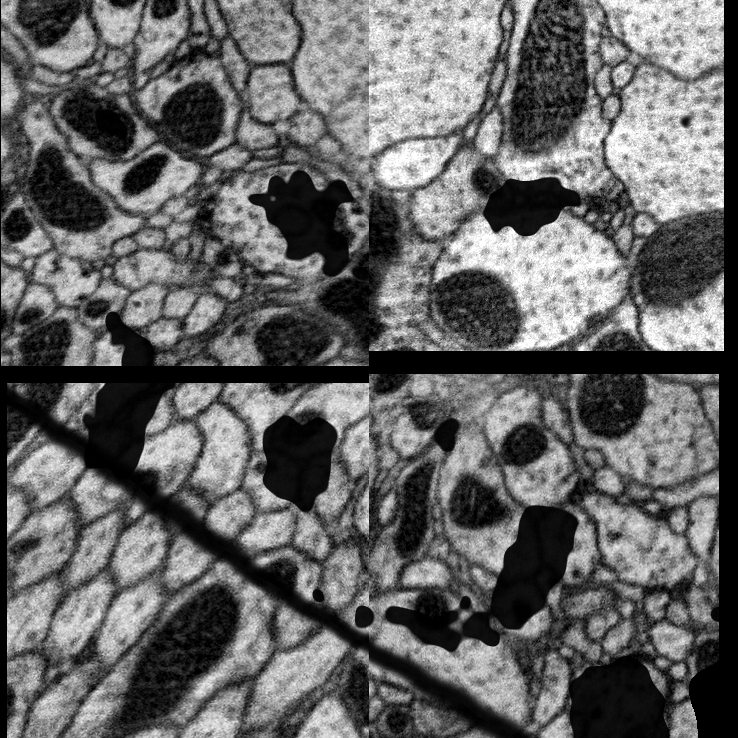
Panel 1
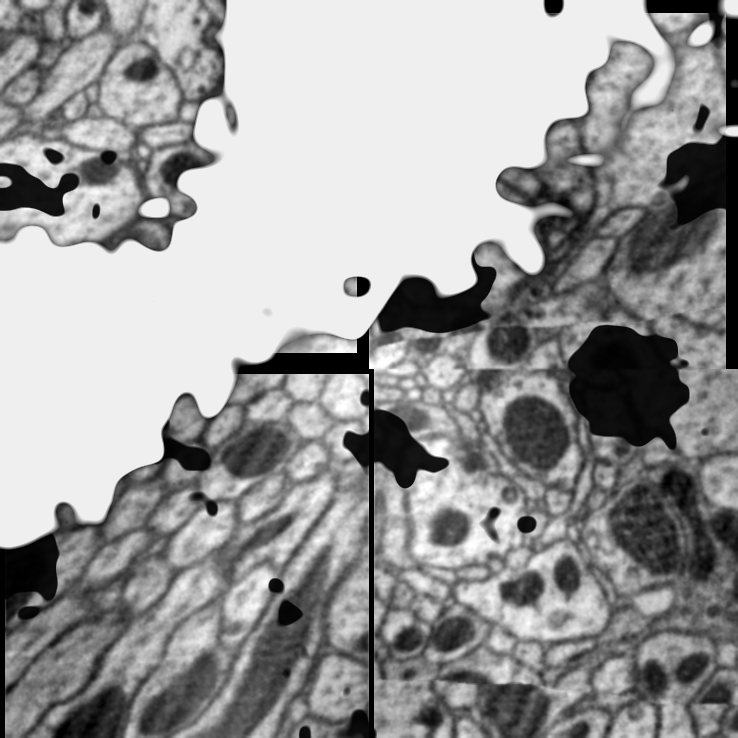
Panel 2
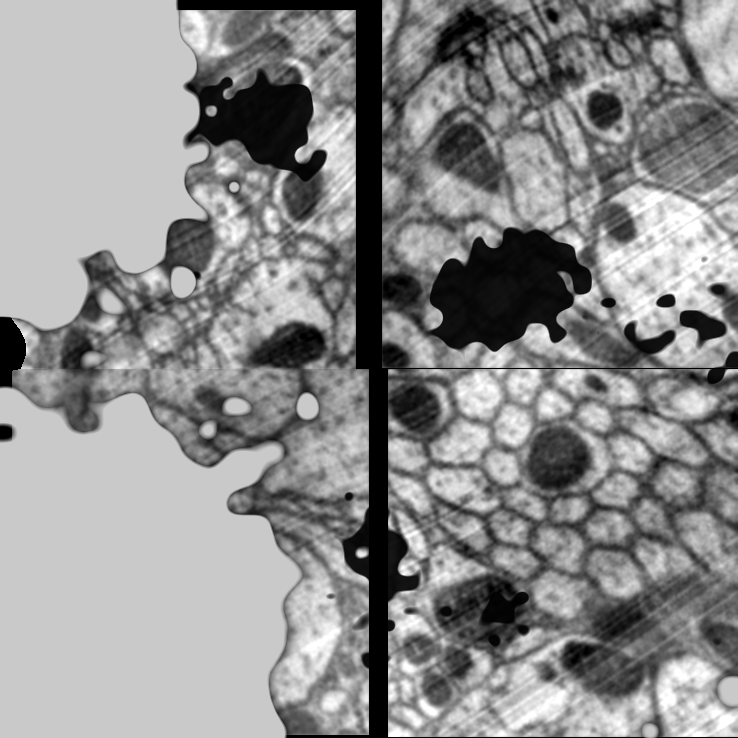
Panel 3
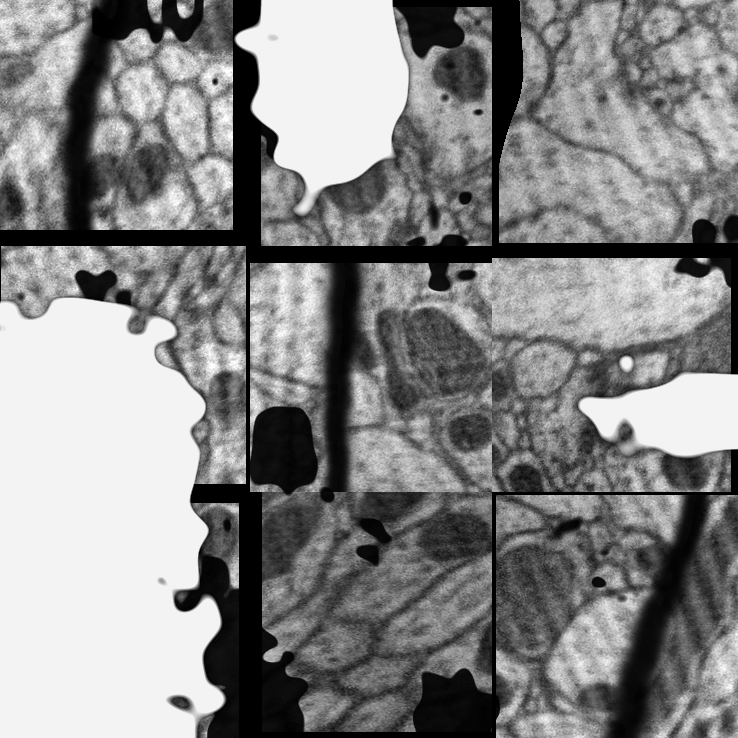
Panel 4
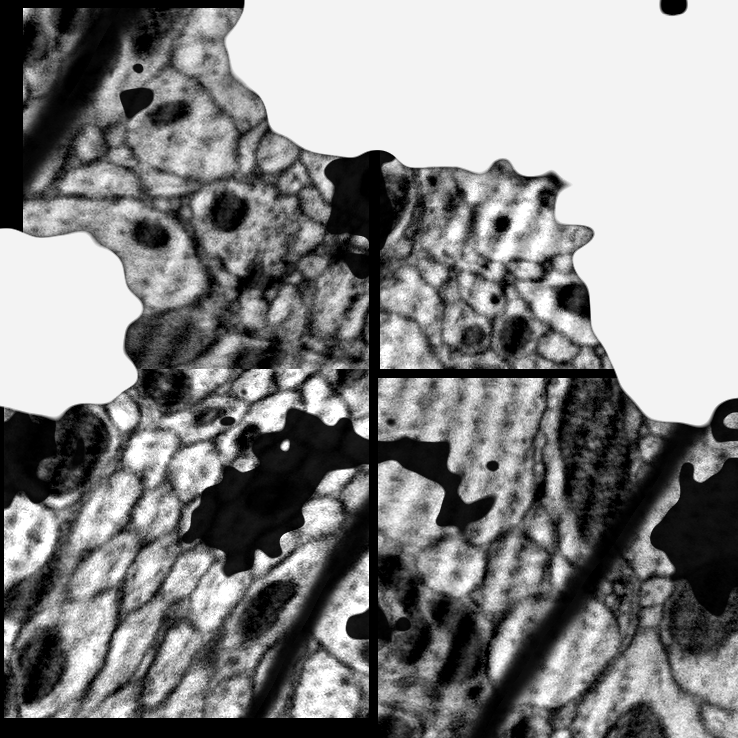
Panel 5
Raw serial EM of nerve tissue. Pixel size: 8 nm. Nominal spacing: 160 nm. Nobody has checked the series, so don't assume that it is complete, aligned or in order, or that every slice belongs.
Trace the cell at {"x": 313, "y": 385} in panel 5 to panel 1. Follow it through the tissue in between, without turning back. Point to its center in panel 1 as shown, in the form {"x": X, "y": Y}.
{"x": 227, "y": 450}

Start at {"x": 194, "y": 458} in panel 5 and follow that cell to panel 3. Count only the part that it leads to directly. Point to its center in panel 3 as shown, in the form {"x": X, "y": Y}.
{"x": 507, "y": 527}

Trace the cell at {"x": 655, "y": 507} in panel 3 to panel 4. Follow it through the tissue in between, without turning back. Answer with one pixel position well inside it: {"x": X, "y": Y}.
{"x": 380, "y": 675}

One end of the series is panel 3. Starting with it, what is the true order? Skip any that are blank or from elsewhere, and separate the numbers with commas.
3, 4, 2, 5, 1

